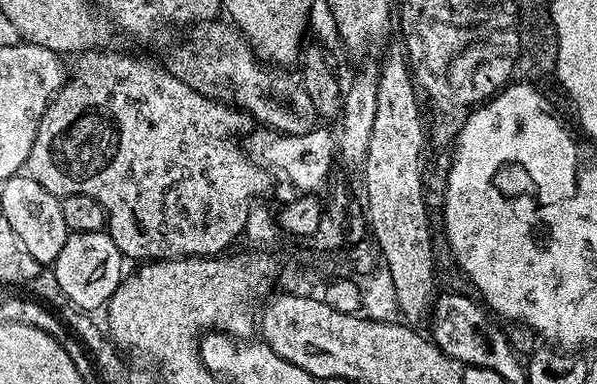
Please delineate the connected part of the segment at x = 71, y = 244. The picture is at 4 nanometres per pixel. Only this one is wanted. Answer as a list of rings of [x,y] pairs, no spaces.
[[[104,230],[97,232],[72,232],[67,237],[59,257],[51,265],[55,273],[55,281],[59,281],[63,293],[79,305],[87,313],[97,313],[97,310],[108,304],[109,298],[121,284],[123,278],[123,256],[115,241]]]

